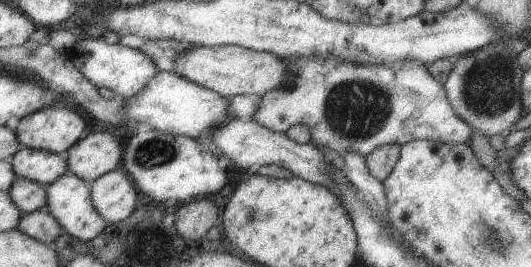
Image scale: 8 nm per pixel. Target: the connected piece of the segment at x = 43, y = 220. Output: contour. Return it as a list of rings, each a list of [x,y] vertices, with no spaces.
[[[36,210],[32,214],[22,214],[22,220],[18,224],[18,232],[22,232],[22,234],[26,234],[46,246],[52,246],[60,238],[62,226],[46,210]]]

